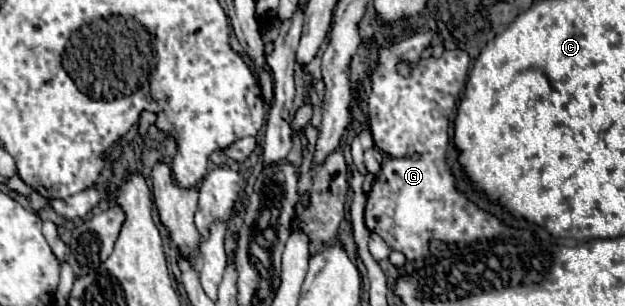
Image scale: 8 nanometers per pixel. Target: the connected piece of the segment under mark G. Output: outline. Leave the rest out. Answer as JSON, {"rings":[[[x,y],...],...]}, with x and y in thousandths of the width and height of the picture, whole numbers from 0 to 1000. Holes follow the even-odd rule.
{"rings":[[[666,108],[659,121],[650,121],[646,134],[637,134],[637,147],[624,147],[618,160],[608,160],[608,206],[602,232],[595,239],[595,304],[589,310],[589,389],[598,467],[608,493],[627,507],[627,520],[611,533],[611,559],[598,585],[595,624],[589,631],[586,663],[586,742],[598,761],[605,761],[627,814],[637,814],[650,833],[650,846],[675,846],[685,833],[685,788],[704,781],[714,794],[733,794],[733,788],[762,788],[762,781],[787,781],[803,761],[826,761],[835,781],[845,775],[842,755],[816,755],[810,748],[794,709],[784,696],[774,696],[762,683],[752,657],[746,657],[742,637],[736,637],[726,611],[726,578],[720,572],[720,552],[710,526],[710,500],[717,480],[717,382],[730,356],[730,324],[736,317],[736,297],[746,271],[752,186],[746,167],[714,167],[710,193],[672,193],[672,173],[685,154],[691,108]],[[653,193],[662,199],[666,219],[653,258],[640,252],[630,225],[634,199]],[[698,761],[726,761],[726,775],[701,775]]]}

